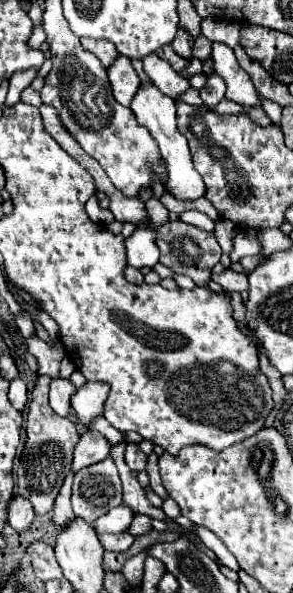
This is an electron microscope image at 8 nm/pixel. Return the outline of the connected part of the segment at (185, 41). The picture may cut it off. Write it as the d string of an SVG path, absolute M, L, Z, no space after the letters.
M179 27L179 31L177 31L177 35L175 35L175 39L173 39L173 49L175 49L175 53L177 55L181 55L181 57L185 57L185 59L191 59L191 47L193 47L193 37L183 29L183 27Z

